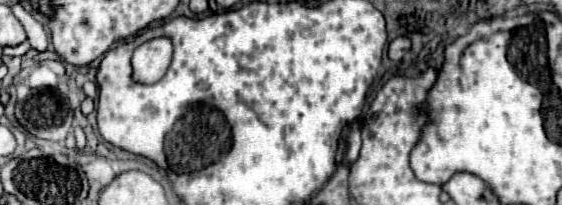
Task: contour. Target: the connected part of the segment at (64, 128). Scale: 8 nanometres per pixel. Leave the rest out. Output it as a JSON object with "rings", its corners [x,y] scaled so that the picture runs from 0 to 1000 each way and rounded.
{"rings":[[[78,434],[28,502],[28,580],[60,668],[114,688],[128,620],[128,532],[103,434]]]}

